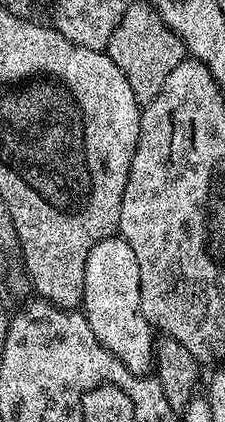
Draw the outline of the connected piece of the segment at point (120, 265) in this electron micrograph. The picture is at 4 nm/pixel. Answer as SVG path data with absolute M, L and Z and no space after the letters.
M110 237L99 241L91 249L85 266L85 301L83 314L91 325L91 333L106 349L123 364L128 371L136 375L149 375L155 367L155 331L143 317L141 308L141 282L139 281L139 261L135 261L135 253L131 245L120 237Z

